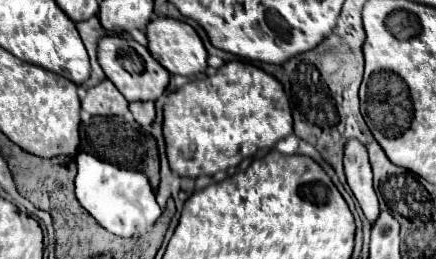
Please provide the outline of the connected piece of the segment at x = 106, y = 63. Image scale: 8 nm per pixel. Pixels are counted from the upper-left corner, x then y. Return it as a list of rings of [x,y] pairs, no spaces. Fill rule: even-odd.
[[[103,37],[99,41],[97,57],[105,75],[113,81],[113,85],[123,93],[127,101],[157,101],[169,83],[167,69],[155,63],[153,57],[147,53],[147,47],[137,43],[135,39]]]

